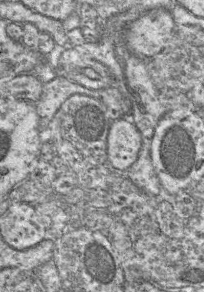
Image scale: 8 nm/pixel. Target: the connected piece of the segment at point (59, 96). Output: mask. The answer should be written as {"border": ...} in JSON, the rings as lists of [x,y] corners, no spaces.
{"border":[[[60,75],[43,83],[41,97],[35,103],[40,130],[49,125],[55,113],[71,95],[83,94],[100,99],[100,93],[101,90],[89,89]]]}

